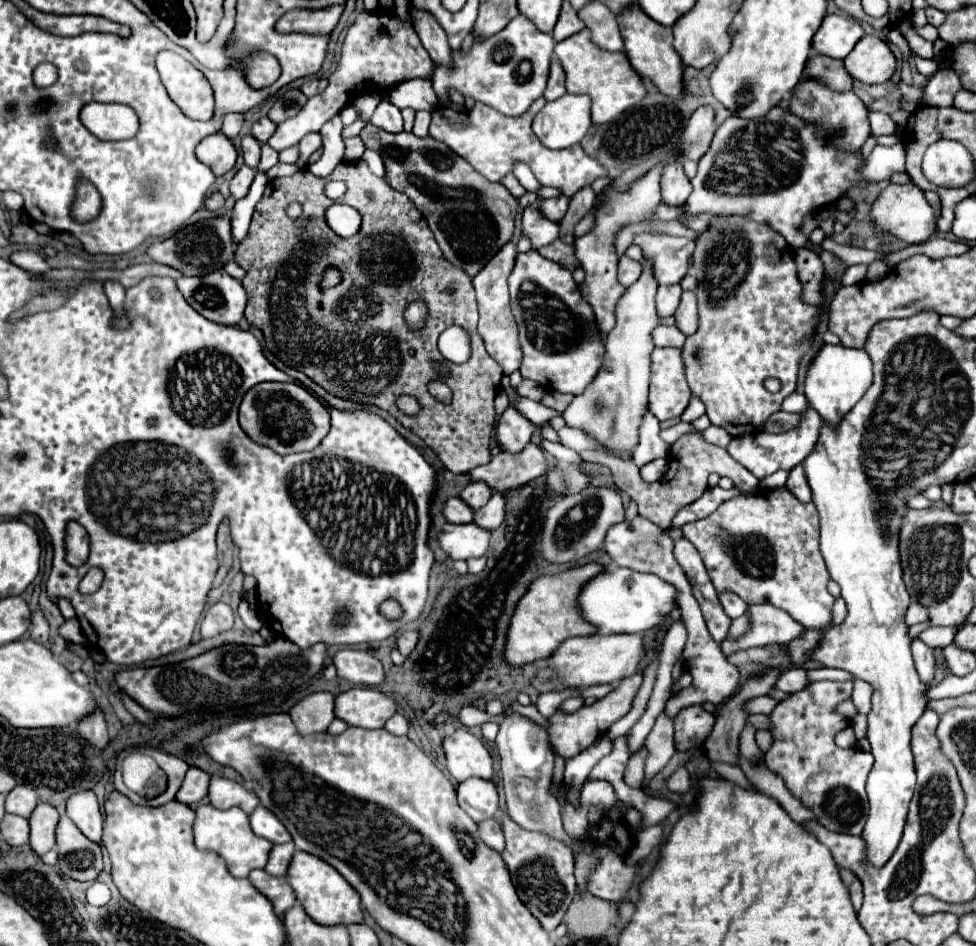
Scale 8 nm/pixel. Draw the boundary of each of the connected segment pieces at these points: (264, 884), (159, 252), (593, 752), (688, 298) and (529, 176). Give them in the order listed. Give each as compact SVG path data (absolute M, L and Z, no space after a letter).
M253 870L249 874L249 880L251 884L261 892L265 894L271 902L273 902L273 908L275 908L275 914L279 918L283 918L283 914L295 906L297 898L293 894L293 888L289 886L289 882L285 878L277 878L277 876L271 876L267 874L265 870Z
M211 218L193 226L183 228L175 234L175 238L155 242L149 246L147 254L153 262L167 264L187 276L205 276L207 272L221 270L229 260L233 260L233 240L231 240L231 224L229 218Z
M601 736L599 740L595 740L587 750L583 750L581 754L577 754L575 758L569 758L565 764L565 786L569 788L567 792L567 800L571 804L579 804L579 790L583 786L583 782L587 780L589 772L593 770L593 766L611 752L611 740L605 736Z
M683 292L681 304L675 312L675 320L677 320L679 330L683 330L683 334L687 336L697 330L697 298L695 298L695 292Z
M515 164L513 174L515 174L515 178L517 178L529 192L537 194L537 192L541 190L541 184L535 180L535 176L533 176L533 172L527 168L527 164Z

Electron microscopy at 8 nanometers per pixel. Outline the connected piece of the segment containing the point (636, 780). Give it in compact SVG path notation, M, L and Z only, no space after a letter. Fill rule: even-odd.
M643 748L637 756L633 756L625 768L625 784L631 786L631 788L641 788L641 782L643 782L643 764L645 764L645 758L647 758L647 750Z

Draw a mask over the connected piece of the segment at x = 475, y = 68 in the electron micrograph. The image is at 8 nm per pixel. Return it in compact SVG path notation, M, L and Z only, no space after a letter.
M519 14L501 32L485 38L483 42L473 42L467 54L463 50L453 50L453 64L441 64L435 68L433 88L441 100L449 98L449 88L457 88L463 96L471 96L505 116L521 116L545 92L553 48L553 36L539 32L531 20Z

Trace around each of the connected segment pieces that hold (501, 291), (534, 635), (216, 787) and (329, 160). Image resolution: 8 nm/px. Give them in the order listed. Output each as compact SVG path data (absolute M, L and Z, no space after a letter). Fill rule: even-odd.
M507 242L487 264L485 268L473 278L473 286L477 292L477 304L479 304L479 334L485 342L485 350L493 360L499 362L504 375L510 375L519 370L523 353L519 345L518 326L509 308L509 290L507 290L507 278L511 274L511 268L515 264L515 244Z
M585 564L571 570L565 570L557 576L541 576L537 578L527 594L519 600L515 614L511 618L511 628L507 632L507 646L505 646L505 660L513 666L521 666L535 660L547 660L553 656L555 648L569 636L591 636L597 632L593 624L587 624L581 618L577 596L583 590L587 580L595 578L605 568L601 564Z
M211 778L209 800L219 810L239 806L247 814L251 814L259 804L259 798L251 790L247 790L245 786L233 782L233 780L225 780L225 778Z
M339 114L335 120L325 124L321 128L323 136L323 153L320 159L314 164L308 166L308 170L316 177L325 178L331 174L335 167L343 161L345 143L342 139L343 124Z

